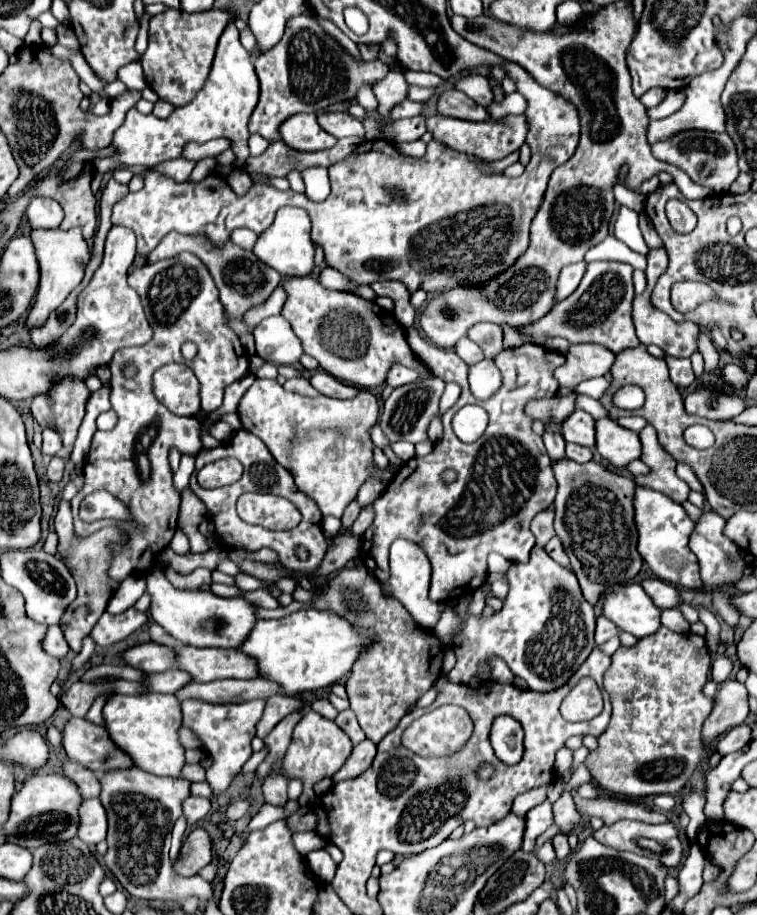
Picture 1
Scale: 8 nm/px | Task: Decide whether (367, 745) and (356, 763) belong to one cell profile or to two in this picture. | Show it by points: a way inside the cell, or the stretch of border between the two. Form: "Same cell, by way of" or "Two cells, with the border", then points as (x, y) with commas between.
Same cell, by way of (360, 754)

